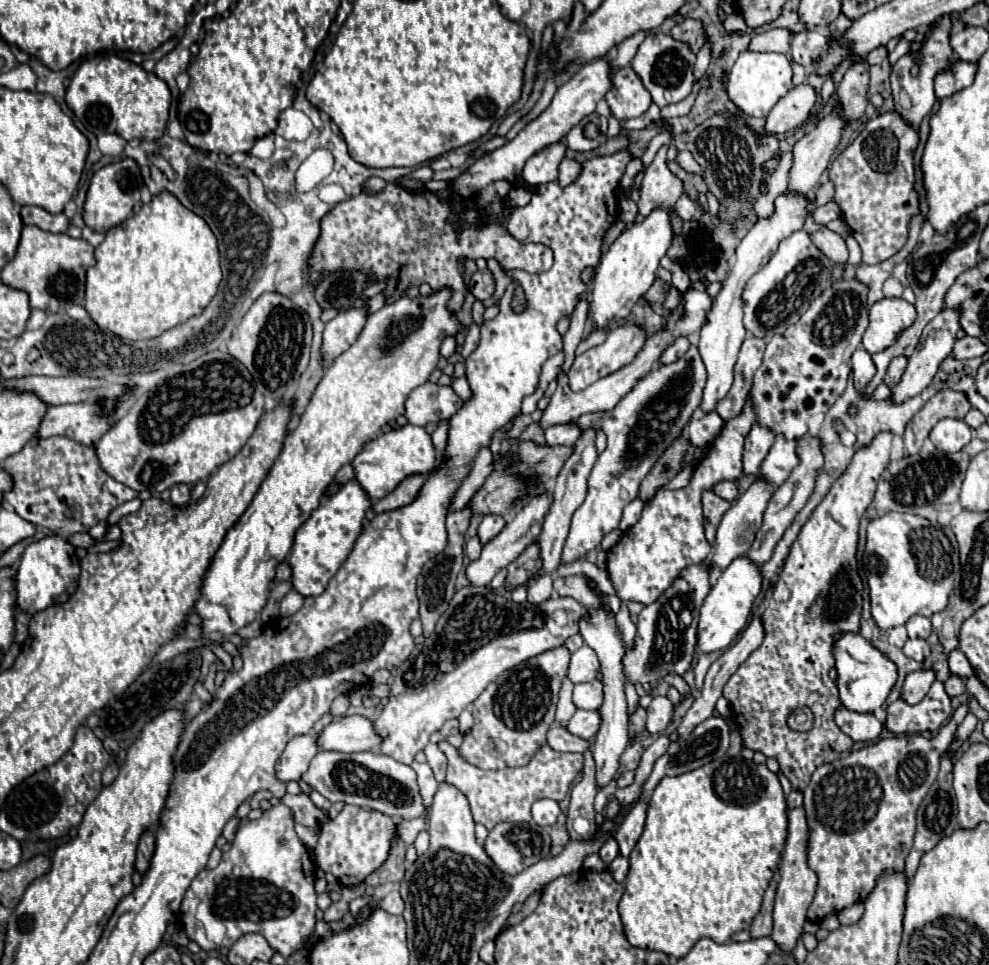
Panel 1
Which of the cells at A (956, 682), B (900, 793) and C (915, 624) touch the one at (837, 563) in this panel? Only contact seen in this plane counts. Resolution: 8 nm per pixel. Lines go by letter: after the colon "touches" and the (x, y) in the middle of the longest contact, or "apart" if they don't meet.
A: apart
B: touches (824, 763)
C: apart

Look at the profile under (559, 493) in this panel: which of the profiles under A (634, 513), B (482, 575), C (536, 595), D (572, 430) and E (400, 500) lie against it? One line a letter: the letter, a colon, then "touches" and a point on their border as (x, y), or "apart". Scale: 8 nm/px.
A: apart
B: touches (544, 517)
C: touches (541, 576)
D: touches (577, 438)
E: apart

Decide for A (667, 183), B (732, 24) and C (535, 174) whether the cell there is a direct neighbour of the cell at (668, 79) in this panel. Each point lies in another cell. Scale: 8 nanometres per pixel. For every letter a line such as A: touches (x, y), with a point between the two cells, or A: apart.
A: apart
B: apart
C: apart

